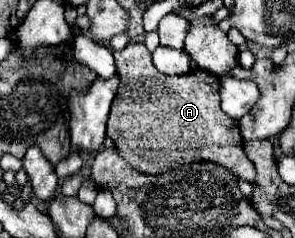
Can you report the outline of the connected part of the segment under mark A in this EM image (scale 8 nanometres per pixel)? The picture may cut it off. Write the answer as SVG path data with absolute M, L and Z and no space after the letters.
M129 43L121 51L113 51L119 87L117 95L111 105L109 121L107 121L107 137L113 139L115 149L119 155L137 171L147 175L161 175L169 169L197 163L197 161L213 161L229 171L233 171L239 179L253 183L255 167L247 159L243 151L243 139L239 133L239 125L235 119L221 111L221 97L219 97L219 77L211 75L209 71L195 69L185 75L163 75L155 69L151 61L151 53L143 43Z

